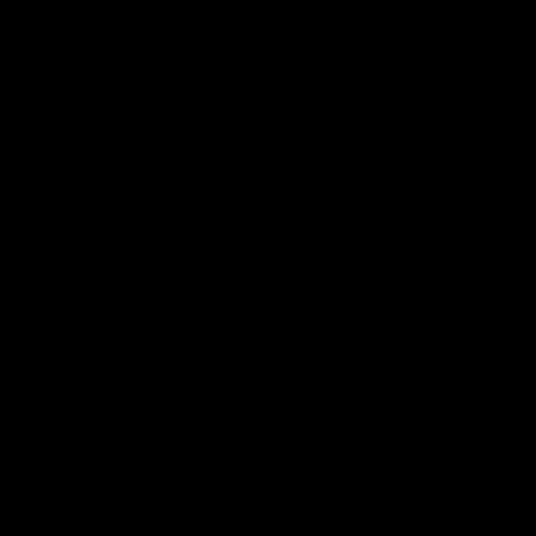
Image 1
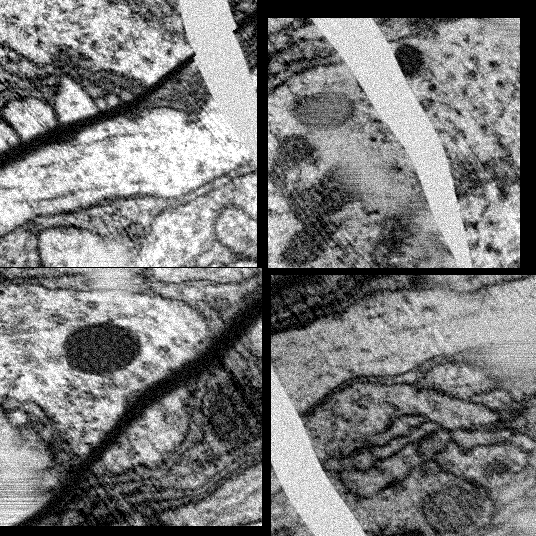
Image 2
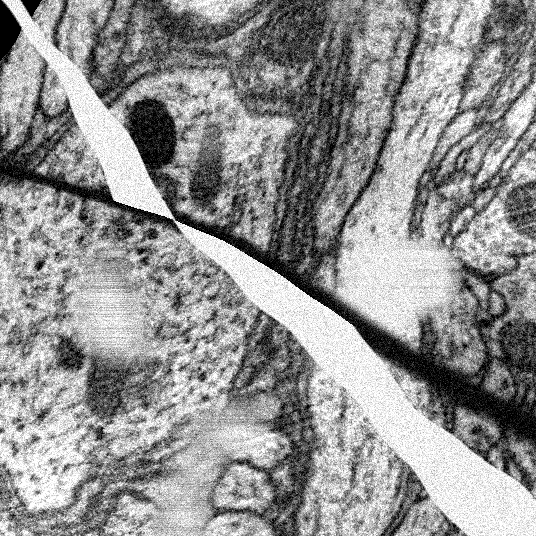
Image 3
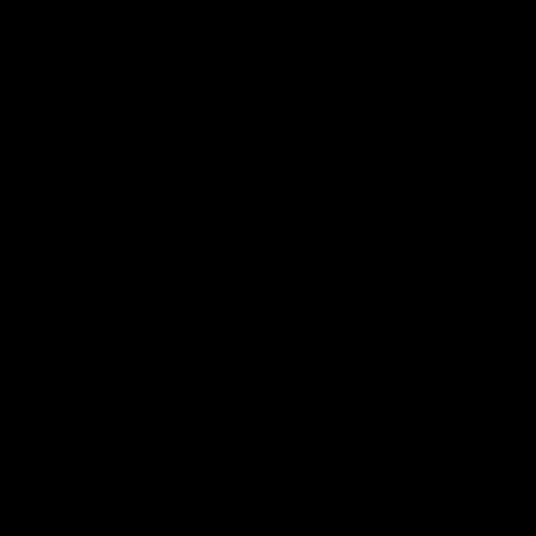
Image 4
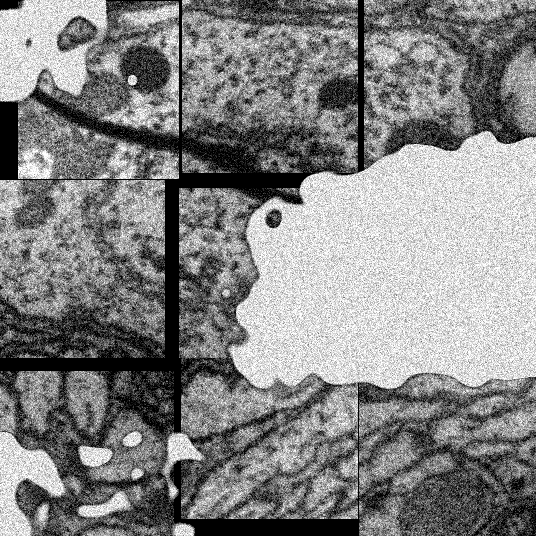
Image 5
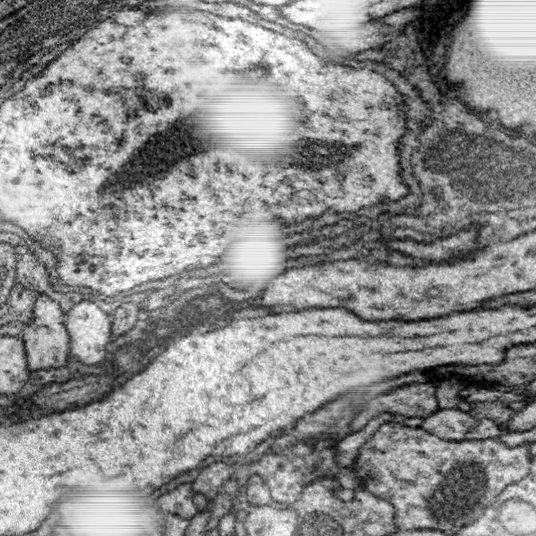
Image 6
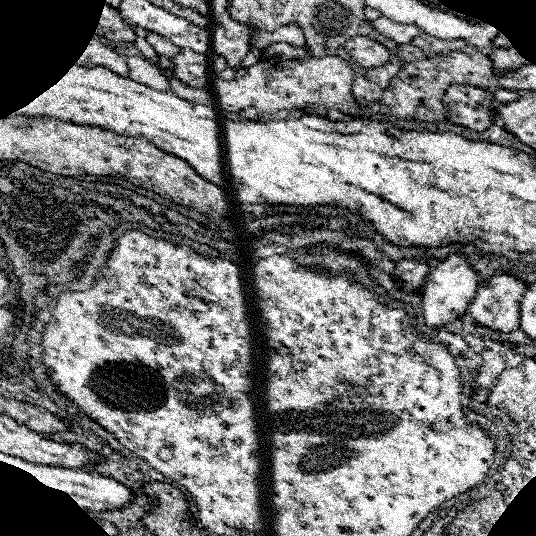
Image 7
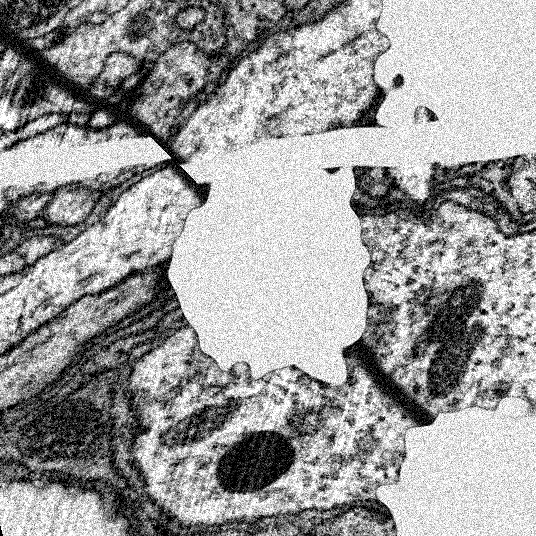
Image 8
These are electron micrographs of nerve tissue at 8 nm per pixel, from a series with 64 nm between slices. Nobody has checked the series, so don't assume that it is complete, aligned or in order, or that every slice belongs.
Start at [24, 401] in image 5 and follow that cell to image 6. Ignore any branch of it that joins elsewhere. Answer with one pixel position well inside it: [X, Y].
[47, 344]

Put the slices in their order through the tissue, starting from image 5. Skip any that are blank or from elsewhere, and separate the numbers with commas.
5, 2, 8, 7, 3, 6

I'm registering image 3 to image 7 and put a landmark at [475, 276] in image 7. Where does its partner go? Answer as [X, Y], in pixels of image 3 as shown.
[277, 468]

